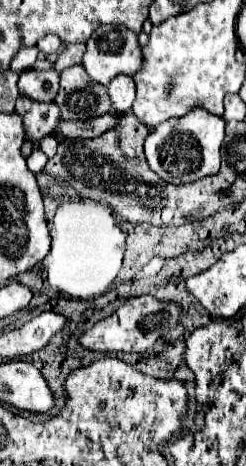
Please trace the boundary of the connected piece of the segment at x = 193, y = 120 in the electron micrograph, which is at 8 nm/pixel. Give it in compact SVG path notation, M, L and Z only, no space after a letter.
M193 109L187 117L173 117L163 125L151 129L145 139L145 155L149 167L167 183L187 185L203 177L219 173L221 165L221 145L225 137L225 121L221 117L211 117L203 109Z

